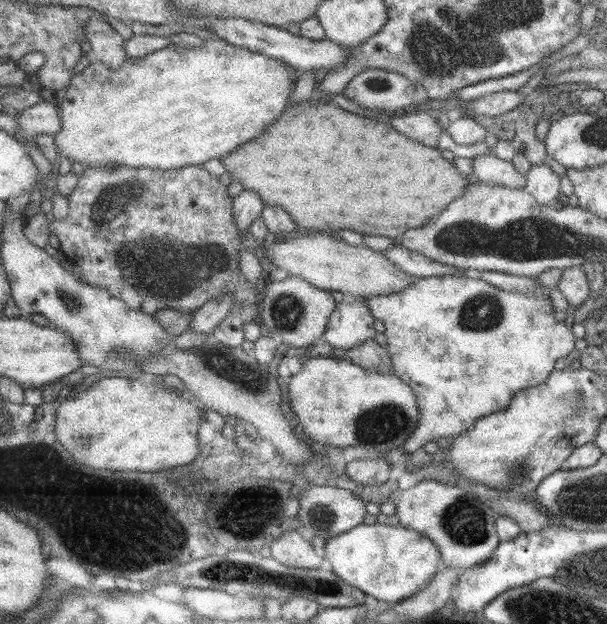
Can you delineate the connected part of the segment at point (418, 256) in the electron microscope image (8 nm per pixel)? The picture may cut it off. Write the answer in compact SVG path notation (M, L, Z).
M394 244L392 248L383 252L393 263L397 263L405 273L413 275L416 279L446 276L447 274L474 274L479 276L476 271L459 271L459 267L443 265L443 263L439 263L439 261L435 261L435 259L431 259L422 253L411 251L403 244Z

